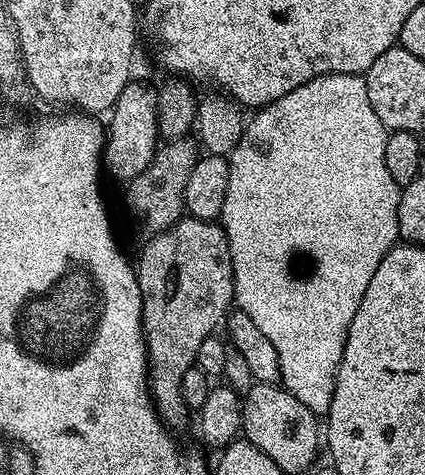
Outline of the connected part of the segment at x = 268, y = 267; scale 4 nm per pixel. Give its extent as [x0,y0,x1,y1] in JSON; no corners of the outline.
[219,74,401,414]

